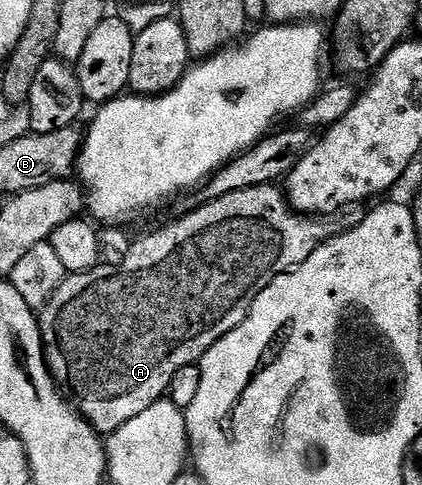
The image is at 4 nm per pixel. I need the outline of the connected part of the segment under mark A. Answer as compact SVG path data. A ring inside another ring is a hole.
M277 185L257 186L256 188L240 188L240 192L228 192L228 196L220 196L211 202L198 204L191 214L183 216L179 222L170 222L163 230L154 230L147 238L142 238L139 242L134 242L126 250L126 255L119 260L115 266L105 266L99 264L92 270L85 270L79 274L67 273L66 278L56 288L54 294L47 300L47 304L40 311L38 327L42 329L42 346L46 349L46 364L50 368L50 373L54 375L54 381L72 399L73 405L79 414L98 431L99 435L109 436L115 430L119 430L128 420L133 420L140 416L152 404L163 401L166 389L174 382L174 377L181 370L186 370L190 365L201 363L202 357L228 332L232 332L248 316L256 296L272 284L279 274L289 274L312 252L316 252L318 246L323 246L328 240L337 238L346 230L356 228L368 213L365 205L345 206L334 214L316 214L311 217L308 214L300 214L290 205L289 198Z

